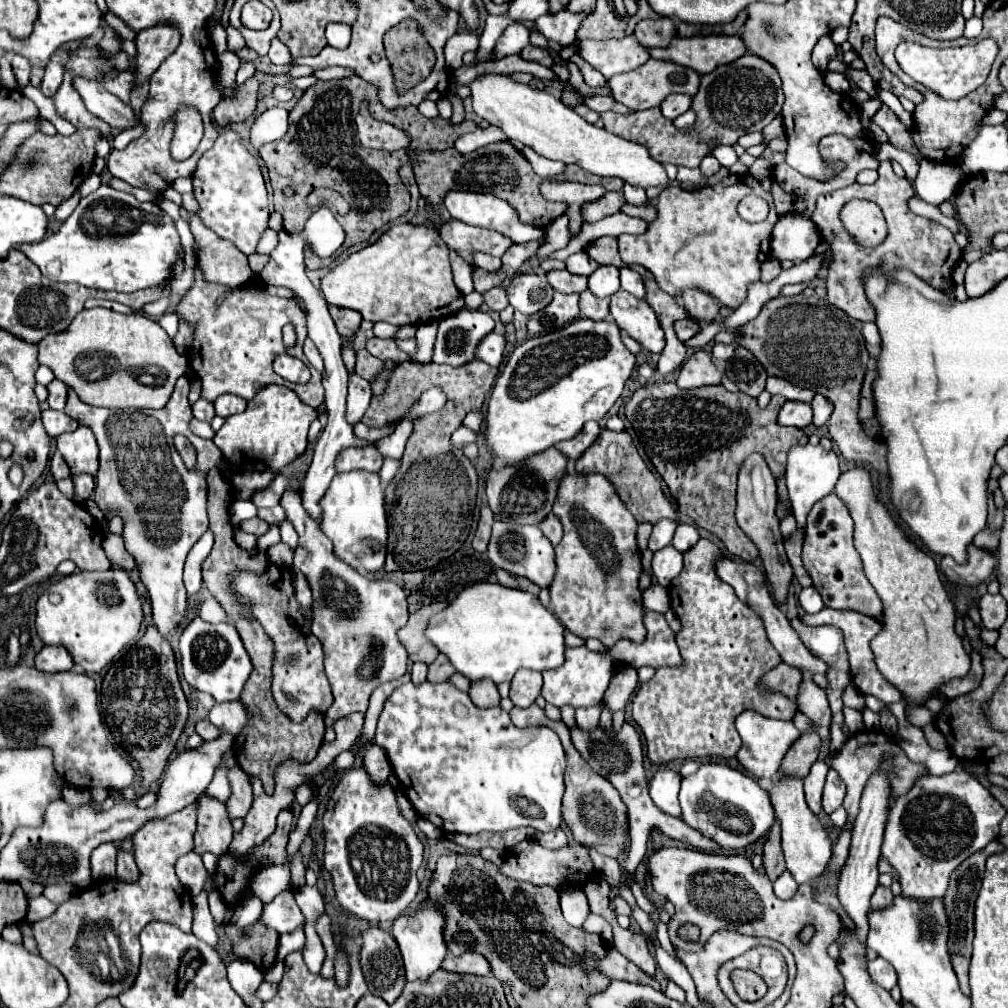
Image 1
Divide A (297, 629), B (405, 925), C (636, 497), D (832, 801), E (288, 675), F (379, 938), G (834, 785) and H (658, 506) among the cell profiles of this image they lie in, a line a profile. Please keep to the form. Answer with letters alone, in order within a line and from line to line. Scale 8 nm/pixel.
A E
B
C H
D G
F

